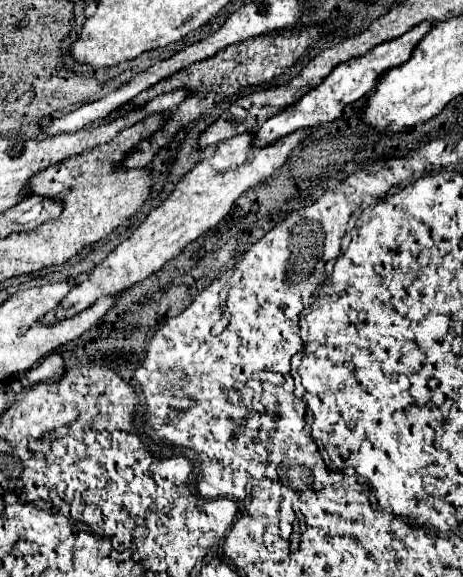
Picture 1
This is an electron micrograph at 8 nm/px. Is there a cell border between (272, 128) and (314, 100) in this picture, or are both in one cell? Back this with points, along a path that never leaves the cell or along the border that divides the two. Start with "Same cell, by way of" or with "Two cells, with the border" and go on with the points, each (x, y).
Same cell, by way of (291, 112)

